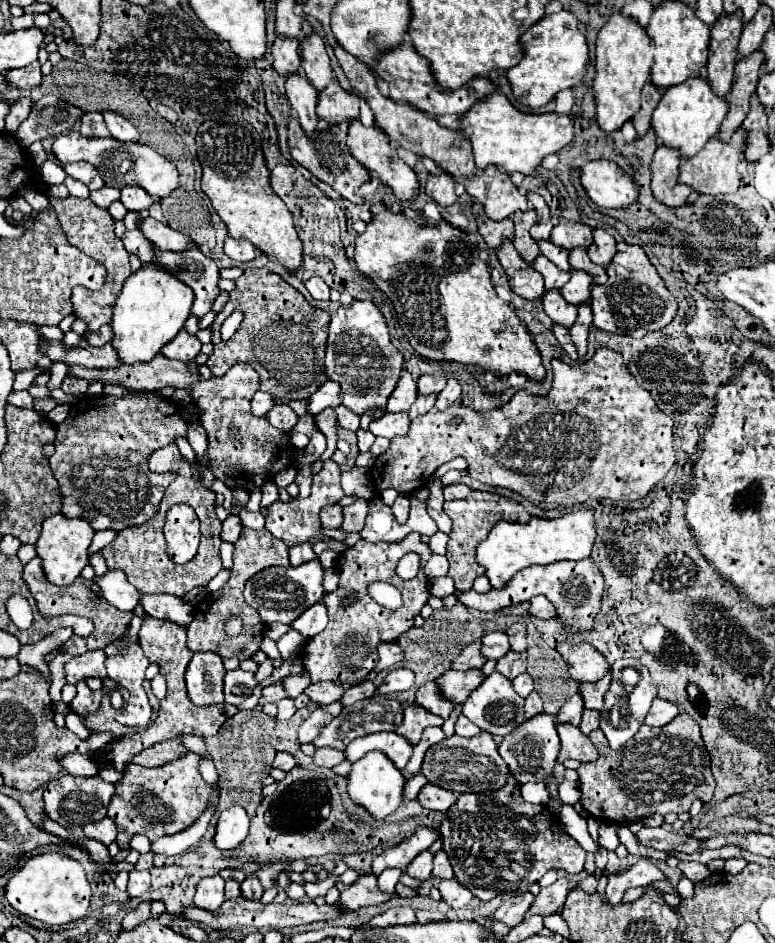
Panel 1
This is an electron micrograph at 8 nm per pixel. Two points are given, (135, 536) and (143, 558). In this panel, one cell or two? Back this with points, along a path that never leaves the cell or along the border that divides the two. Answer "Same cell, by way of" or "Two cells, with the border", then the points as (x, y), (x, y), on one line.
Same cell, by way of (141, 553)

